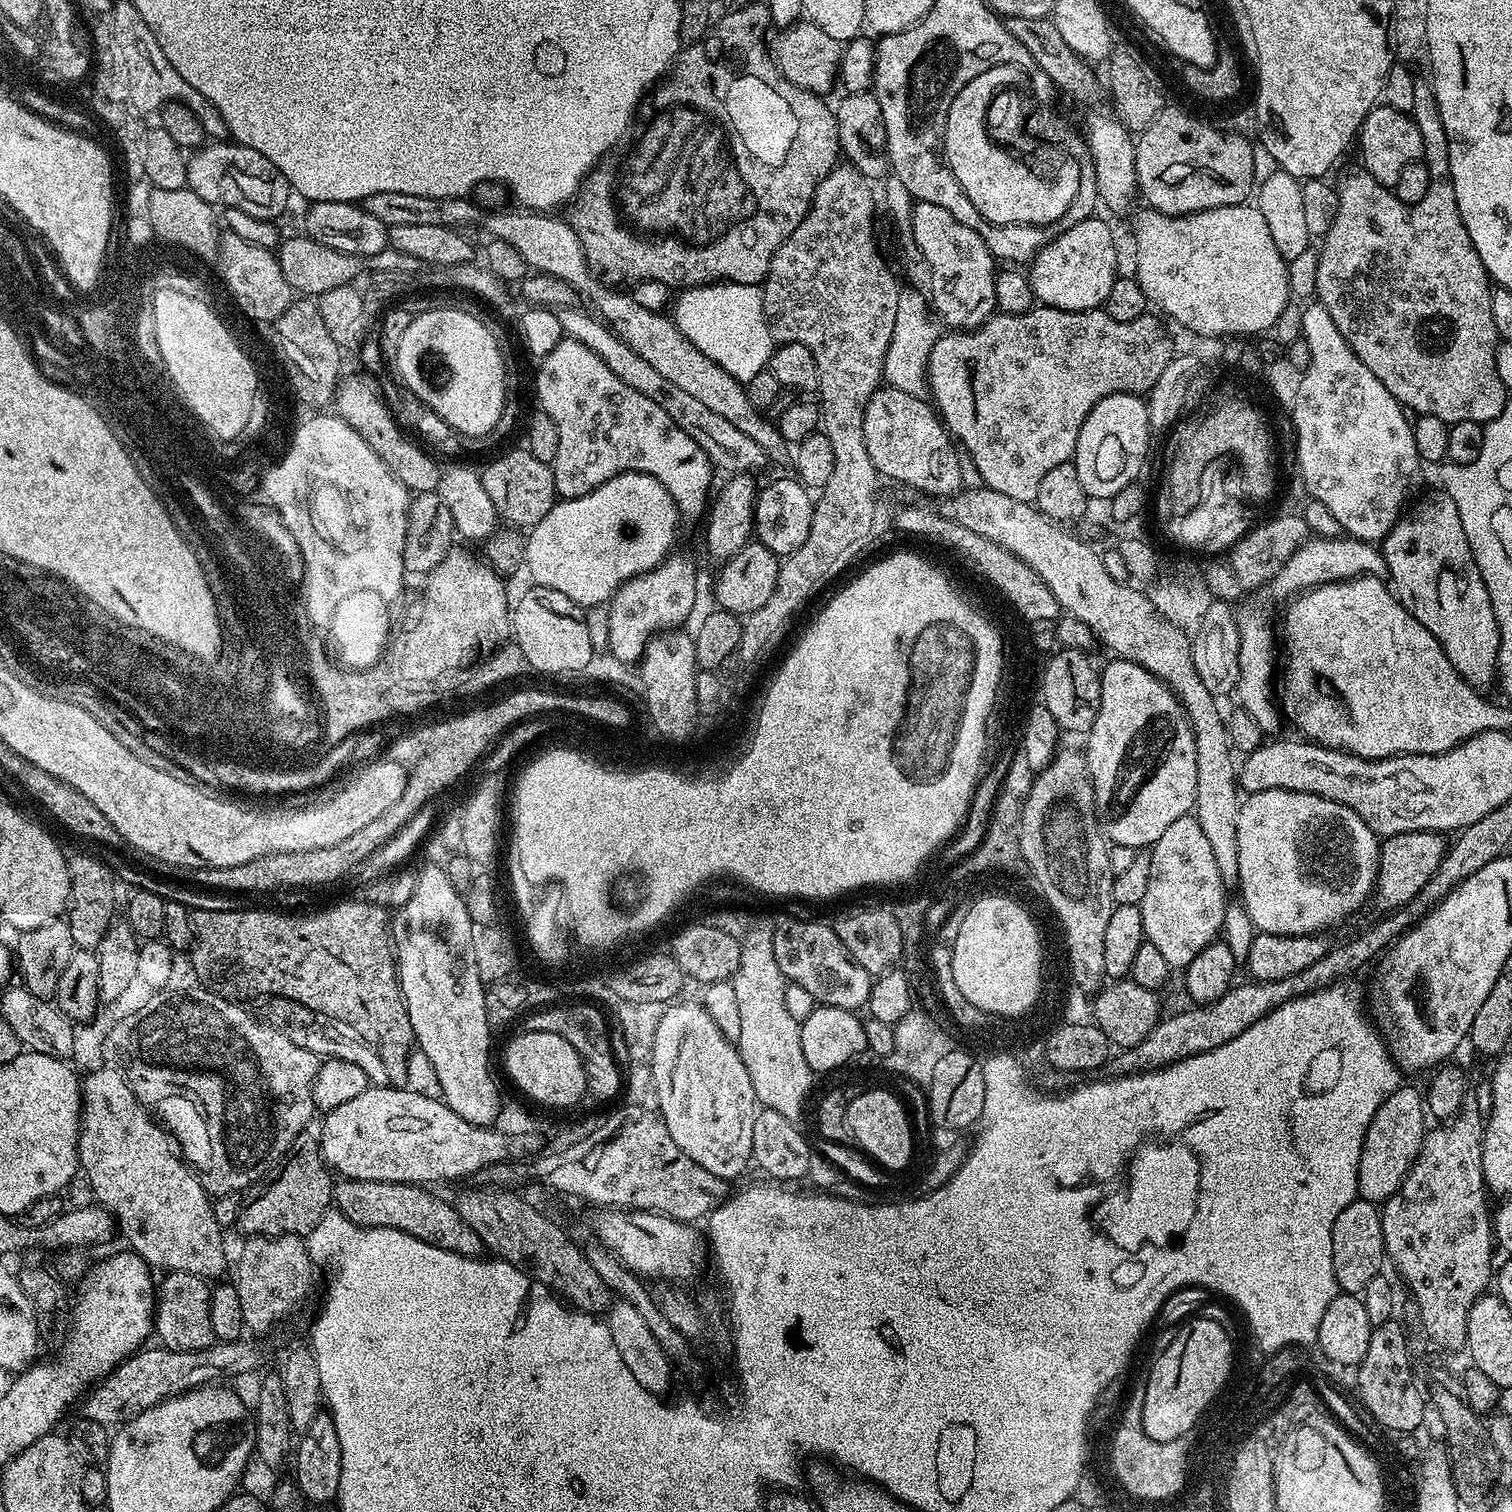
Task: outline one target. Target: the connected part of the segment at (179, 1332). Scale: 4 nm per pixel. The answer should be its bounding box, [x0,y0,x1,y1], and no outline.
[154,1272,215,1351]

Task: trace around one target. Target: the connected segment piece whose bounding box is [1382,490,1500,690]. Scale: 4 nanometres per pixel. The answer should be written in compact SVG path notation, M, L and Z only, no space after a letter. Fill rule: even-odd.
M1443 490L1428 492L1414 504L1401 515L1390 534L1382 541L1384 561L1388 567L1387 579L1400 605L1414 614L1414 618L1418 618L1418 622L1422 622L1422 626L1426 626L1434 638L1438 638L1446 658L1450 658L1454 670L1460 672L1460 677L1473 688L1484 690L1498 676L1496 655L1500 649L1500 631L1494 618L1490 594L1474 562L1470 542L1466 542L1466 530L1462 530L1462 518L1458 518L1458 506L1454 498L1450 498L1450 494Z

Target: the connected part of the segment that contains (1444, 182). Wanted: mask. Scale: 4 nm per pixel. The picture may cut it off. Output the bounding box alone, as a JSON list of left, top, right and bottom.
[1316,82,1510,426]

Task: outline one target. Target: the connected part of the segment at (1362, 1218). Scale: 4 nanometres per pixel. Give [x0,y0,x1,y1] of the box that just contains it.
[1332,1198,1386,1294]

